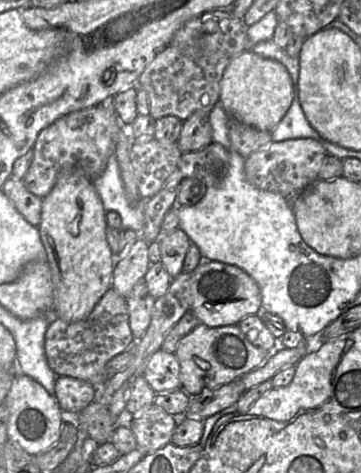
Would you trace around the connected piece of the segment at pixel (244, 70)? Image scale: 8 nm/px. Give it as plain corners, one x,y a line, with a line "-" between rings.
248,49
229,60
219,100
228,116
258,130
272,132
289,110
293,95
293,83
286,67

